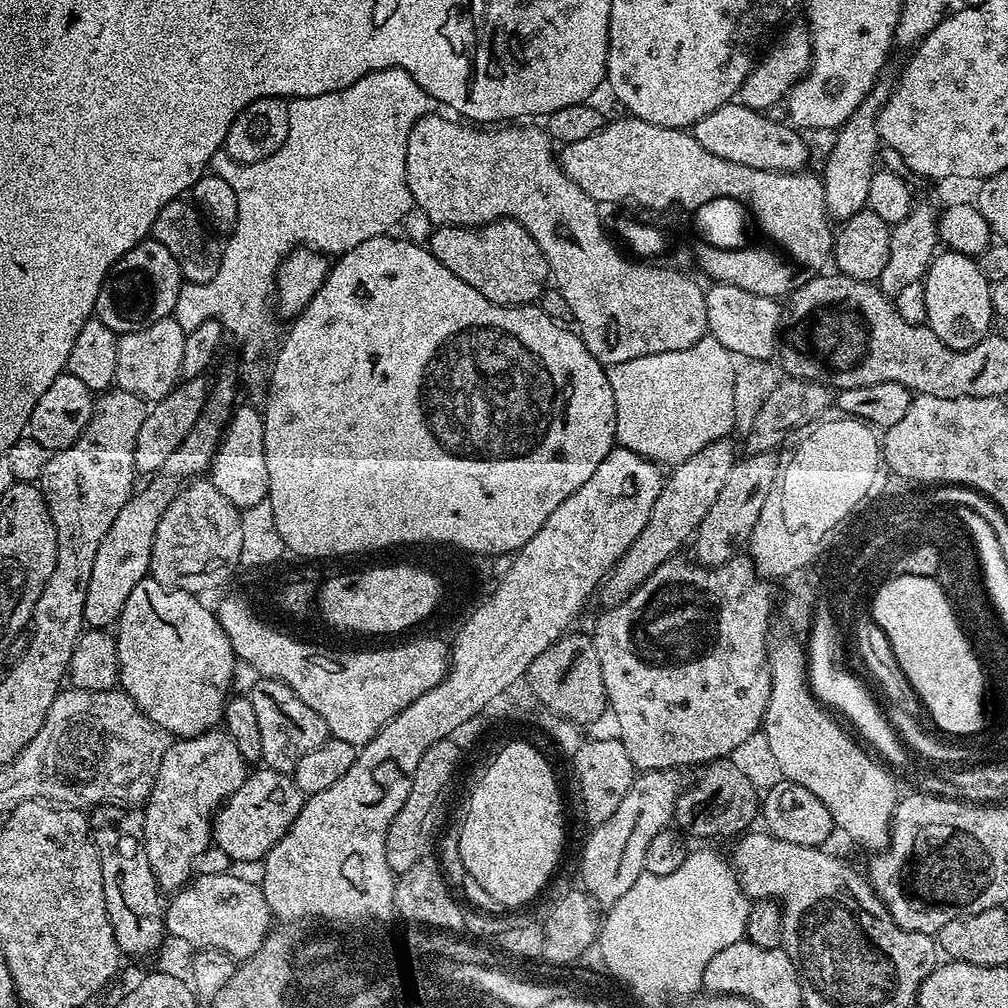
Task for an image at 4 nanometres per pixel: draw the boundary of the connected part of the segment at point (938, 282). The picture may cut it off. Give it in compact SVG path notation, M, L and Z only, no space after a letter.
M941 251L933 256L932 263L924 274L923 286L926 290L926 318L930 330L954 350L970 350L989 335L988 328L994 321L992 310L992 285L982 278L975 259L961 252Z

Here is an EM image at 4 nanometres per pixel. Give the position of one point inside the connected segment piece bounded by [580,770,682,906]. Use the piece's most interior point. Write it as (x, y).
(613, 859)

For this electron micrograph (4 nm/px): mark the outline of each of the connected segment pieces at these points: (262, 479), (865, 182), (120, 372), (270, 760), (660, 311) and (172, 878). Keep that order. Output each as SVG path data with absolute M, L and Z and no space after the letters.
M256 406L237 407L228 417L224 425L224 435L212 459L210 479L234 506L241 510L250 506L258 506L258 502L268 499L270 474L266 474L266 434L264 433L264 417Z
M878 82L868 92L862 103L858 106L858 110L854 110L854 114L844 124L840 125L835 133L836 141L832 144L832 149L828 152L828 157L824 160L824 172L822 171L822 179L824 181L824 205L828 211L829 217L833 221L843 222L849 220L854 214L858 214L868 203L868 195L870 194L870 178L874 171L874 165L877 163L878 153L882 148L882 141L878 130L876 129L876 119L882 110L882 106L888 100L890 88L884 85L884 82Z
M171 316L148 324L145 328L123 333L116 341L118 366L114 381L115 387L121 392L141 396L146 402L166 398L166 394L170 394L170 390L175 388L181 379L180 366L184 333L182 326L178 326L178 322Z
M260 678L257 681L250 689L250 695L254 702L254 714L258 717L258 734L262 737L260 760L275 772L295 773L304 755L310 754L310 750L318 750L318 746L330 738L326 722L281 680Z
M429 114L423 116L410 130L410 138L406 142L406 182L410 186L413 205L415 205L417 209L421 208L421 210L433 220L433 225L436 226L443 226L445 224L483 226L489 224L492 220L502 220L505 218L516 220L522 226L526 226L526 230L534 238L534 242L538 242L538 246L544 252L551 279L554 281L554 287L563 294L566 298L566 302L570 306L570 314L572 315L575 327L578 329L578 335L582 338L586 350L590 350L590 354L594 354L594 358L598 363L611 366L614 364L621 364L622 362L630 362L630 358L646 358L646 354L666 354L670 350L686 350L690 346L694 346L694 342L698 342L704 337L708 331L708 323L706 322L706 302L704 301L705 289L703 287L699 288L690 277L683 276L682 273L675 272L672 268L655 268L655 266L652 265L655 263L641 262L636 258L627 260L627 258L612 245L611 238L604 233L604 226L600 222L600 214L596 210L596 208L598 208L597 201L590 199L586 194L586 190L579 188L579 186L562 171L557 153L555 151L552 153L554 141L543 127L469 126L459 119L449 118L447 115L444 115L445 117L436 115L437 114Z
M209 730L197 736L186 736L171 741L162 754L162 766L158 766L158 778L154 778L154 786L150 790L144 814L144 845L146 858L150 858L150 870L154 870L156 885L161 893L175 894L193 879L198 858L213 843L212 822L221 804L242 786L247 778L250 766L238 754L238 746L234 746L234 738L230 738L223 730Z

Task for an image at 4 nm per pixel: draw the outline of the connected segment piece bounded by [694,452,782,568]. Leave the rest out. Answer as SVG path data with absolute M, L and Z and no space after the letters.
M753 452L745 457L745 460L744 457L737 459L714 506L710 506L706 518L702 518L702 522L695 530L694 560L706 568L717 568L731 560L749 543L754 524L762 514L762 508L773 499L772 487L776 488L781 479L782 460L781 458L779 460L776 452Z

